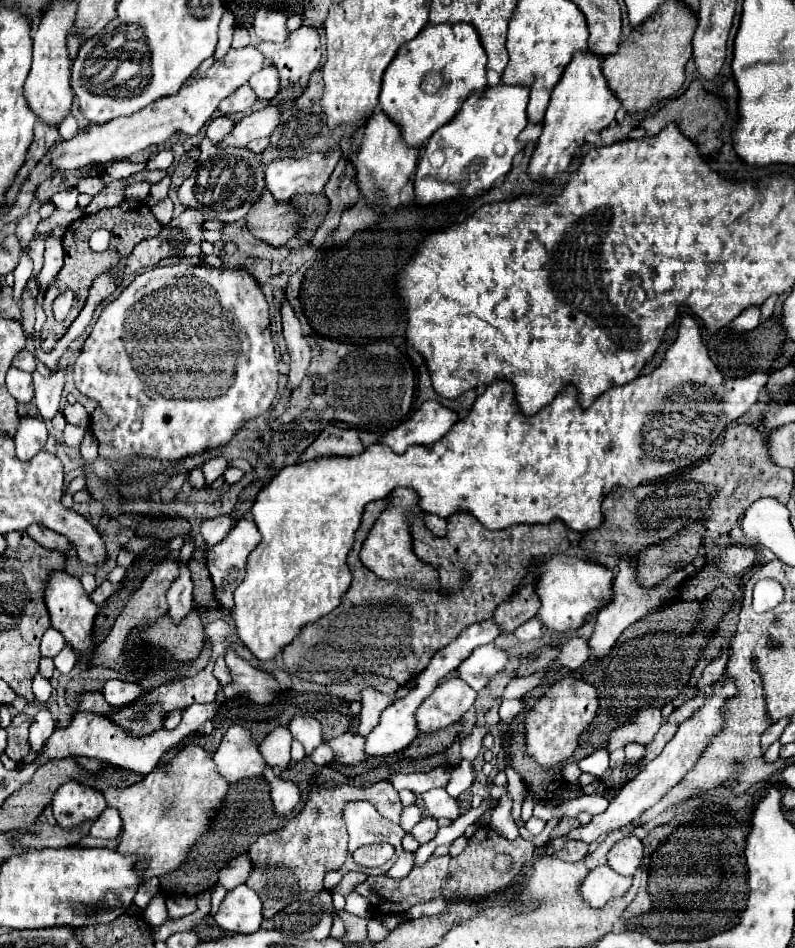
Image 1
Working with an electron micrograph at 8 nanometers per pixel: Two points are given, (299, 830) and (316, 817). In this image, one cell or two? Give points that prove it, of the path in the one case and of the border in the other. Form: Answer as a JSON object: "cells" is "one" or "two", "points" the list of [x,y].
{"cells":"one","points":[[304,819]]}

